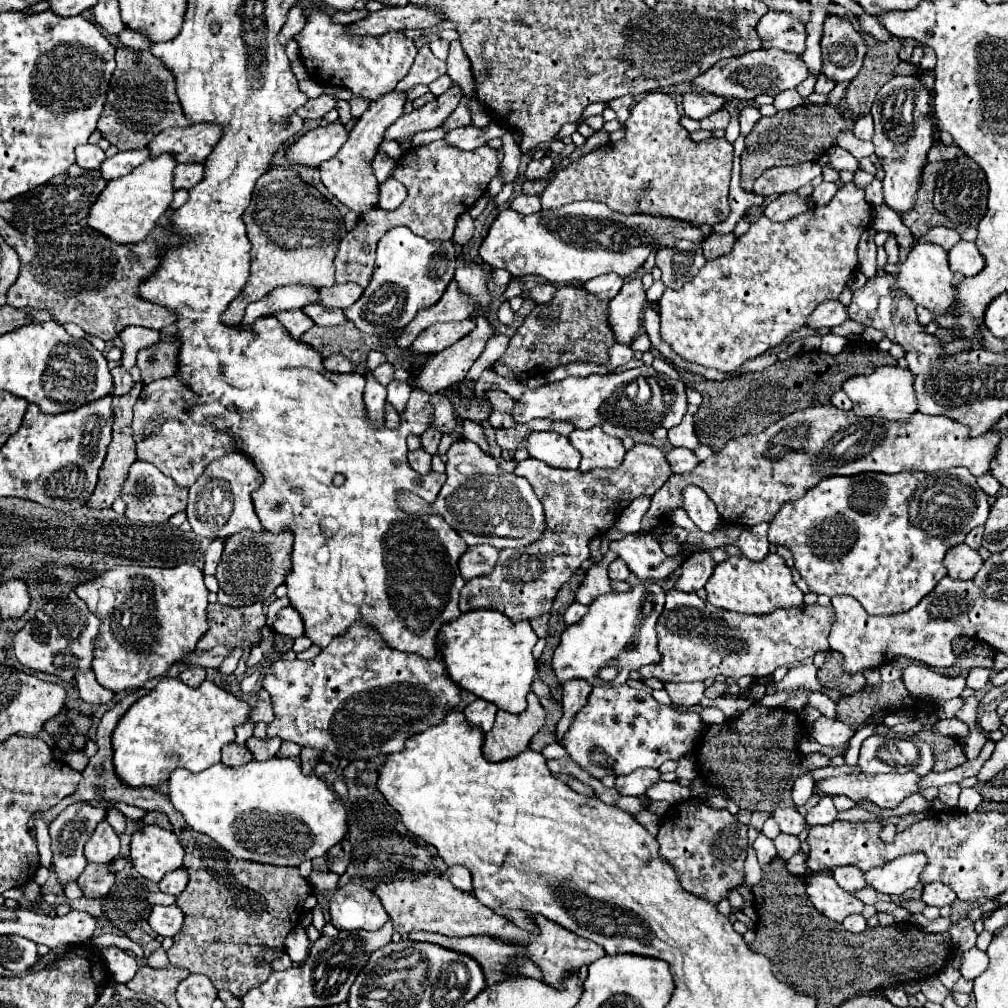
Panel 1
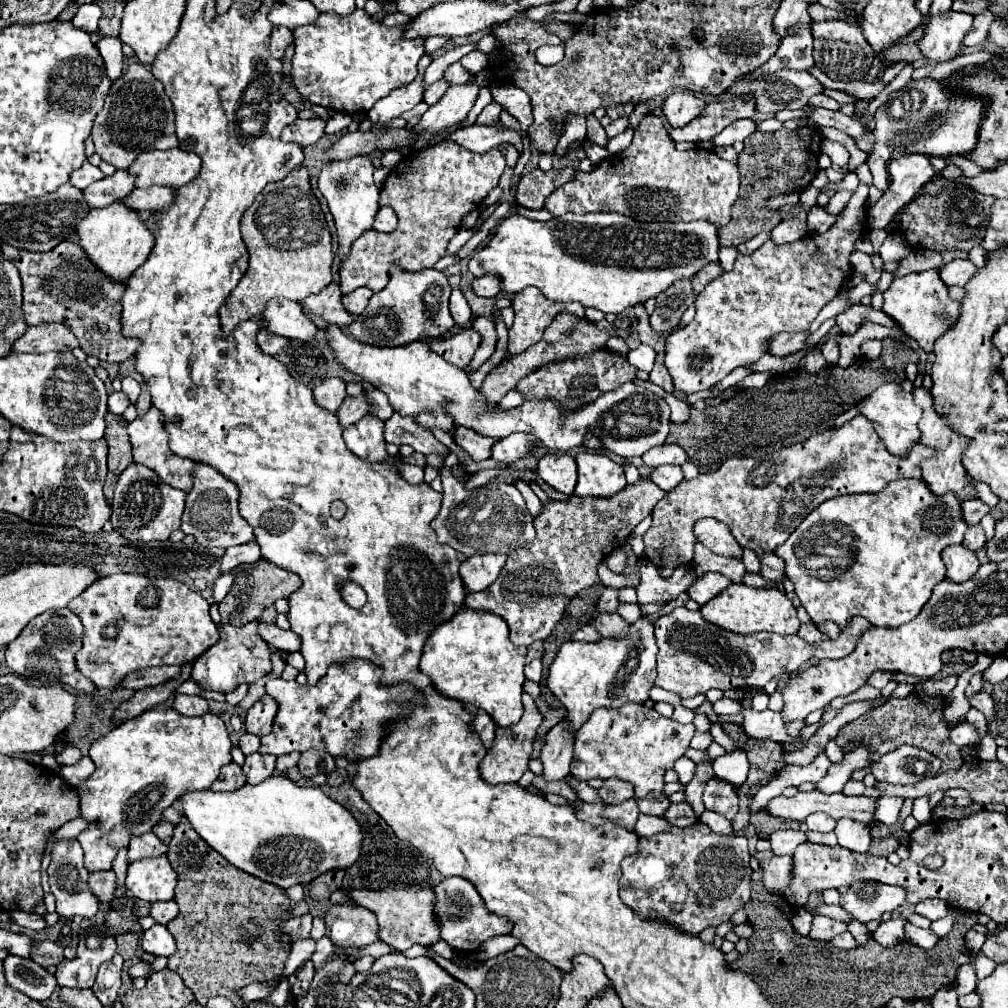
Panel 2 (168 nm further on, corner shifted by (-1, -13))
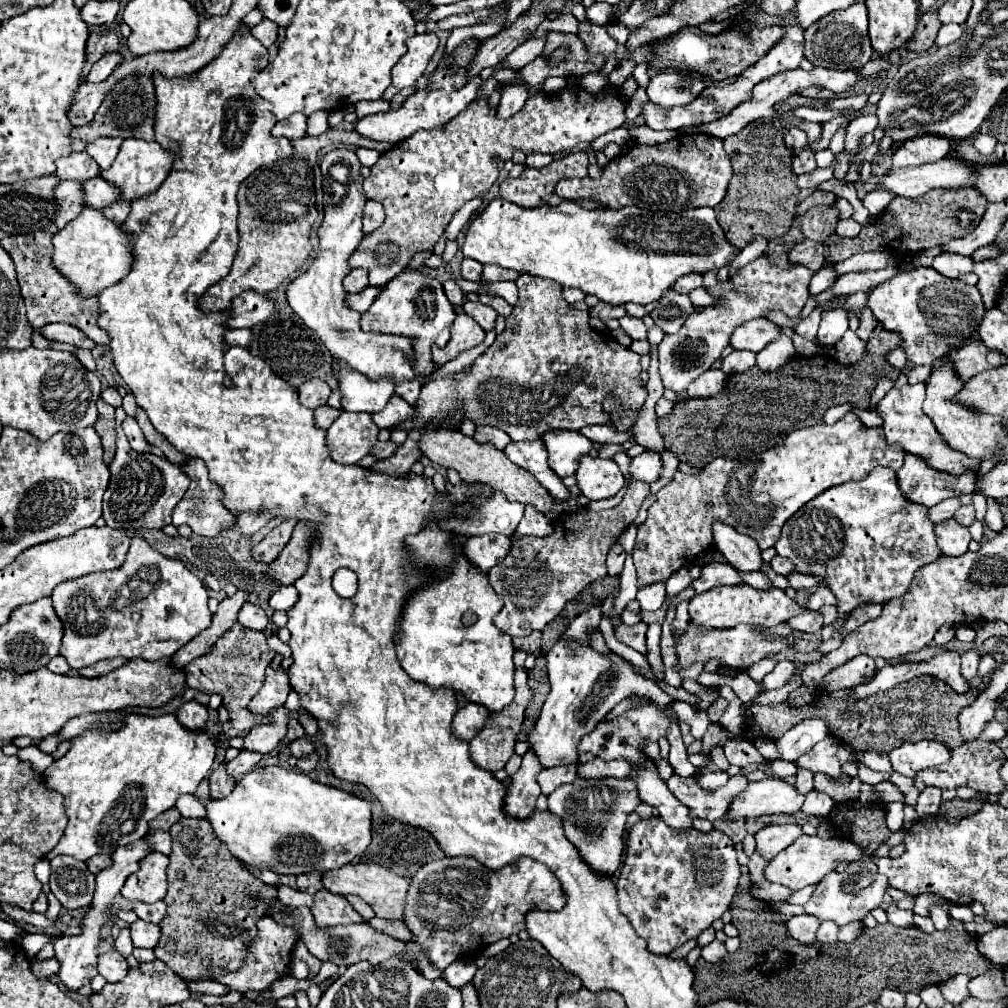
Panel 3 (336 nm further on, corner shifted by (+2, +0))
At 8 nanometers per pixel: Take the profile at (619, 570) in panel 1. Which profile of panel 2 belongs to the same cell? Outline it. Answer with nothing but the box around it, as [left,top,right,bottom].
[597,587,619,611]

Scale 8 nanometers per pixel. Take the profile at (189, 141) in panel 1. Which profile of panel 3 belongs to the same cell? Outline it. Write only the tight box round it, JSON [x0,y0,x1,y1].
[100,138,172,202]

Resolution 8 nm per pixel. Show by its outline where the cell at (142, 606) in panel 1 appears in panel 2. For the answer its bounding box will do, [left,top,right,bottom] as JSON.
[67,573,219,691]

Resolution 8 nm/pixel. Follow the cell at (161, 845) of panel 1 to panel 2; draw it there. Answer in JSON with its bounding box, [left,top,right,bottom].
[125,855,177,901]

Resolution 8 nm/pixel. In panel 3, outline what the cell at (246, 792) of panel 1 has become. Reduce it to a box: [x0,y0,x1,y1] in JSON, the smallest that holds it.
[206,766,372,876]

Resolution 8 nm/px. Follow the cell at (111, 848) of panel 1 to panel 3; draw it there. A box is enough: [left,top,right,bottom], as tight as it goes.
[44,714,216,860]

